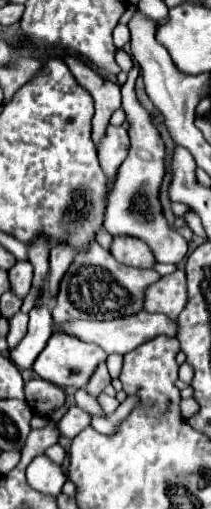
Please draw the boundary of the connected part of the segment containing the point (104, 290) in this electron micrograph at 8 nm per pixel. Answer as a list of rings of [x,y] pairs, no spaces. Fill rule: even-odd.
[[[90,240],[86,252],[78,252],[70,264],[66,276],[62,276],[60,290],[54,300],[52,318],[56,324],[66,320],[114,320],[126,318],[142,310],[144,288],[156,282],[160,276],[154,270],[130,268],[118,264],[114,256],[104,250],[96,240]],[[94,292],[94,298],[92,298]]]

